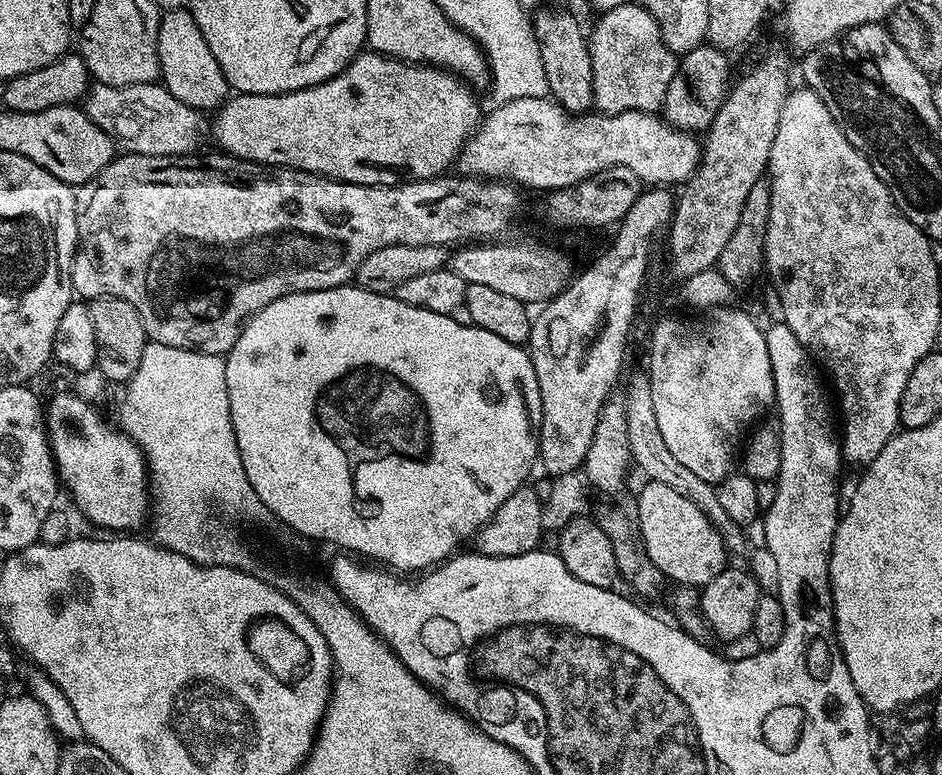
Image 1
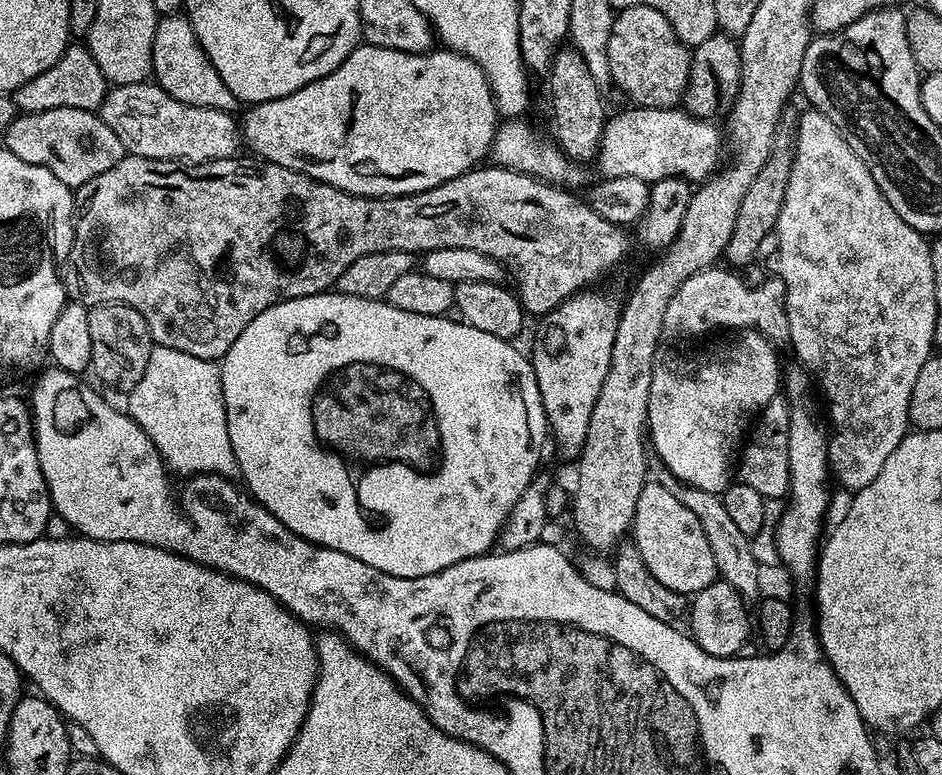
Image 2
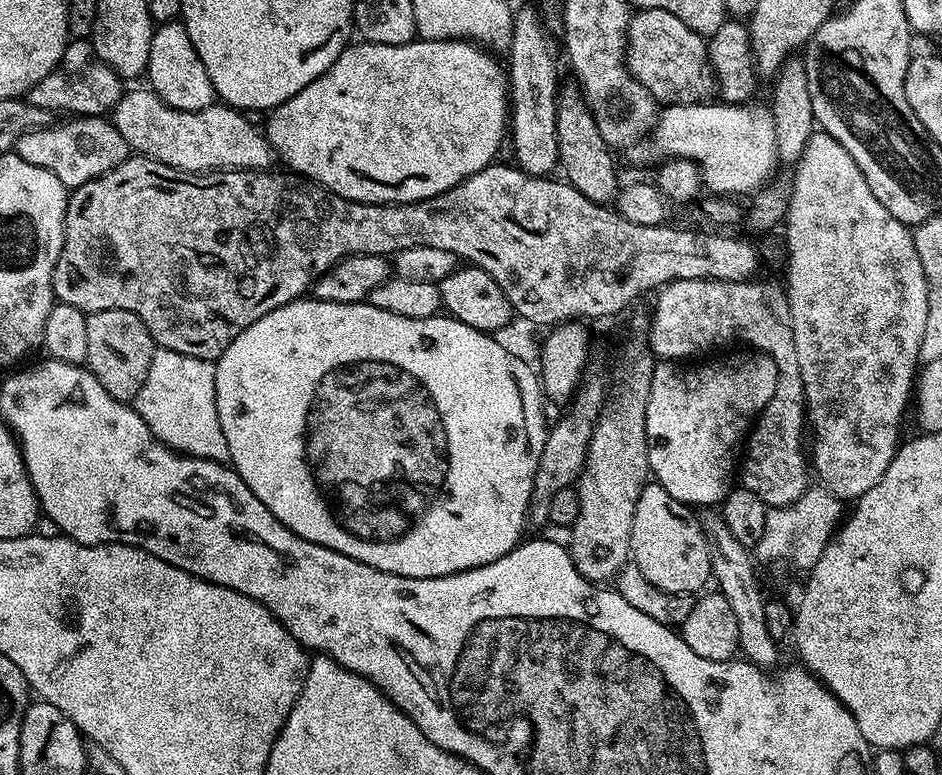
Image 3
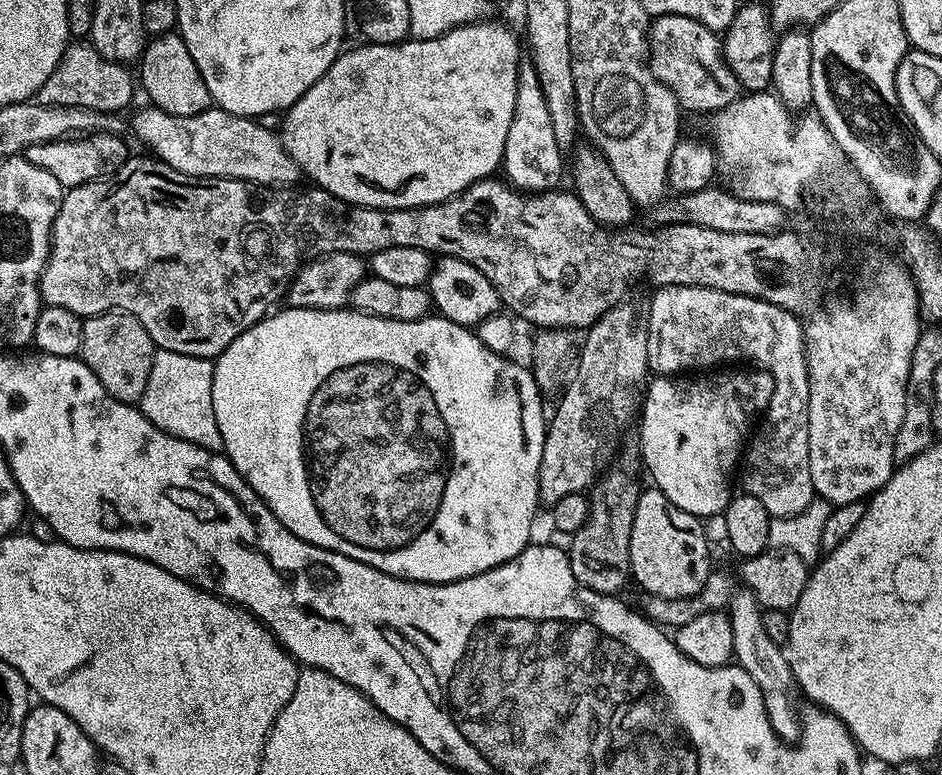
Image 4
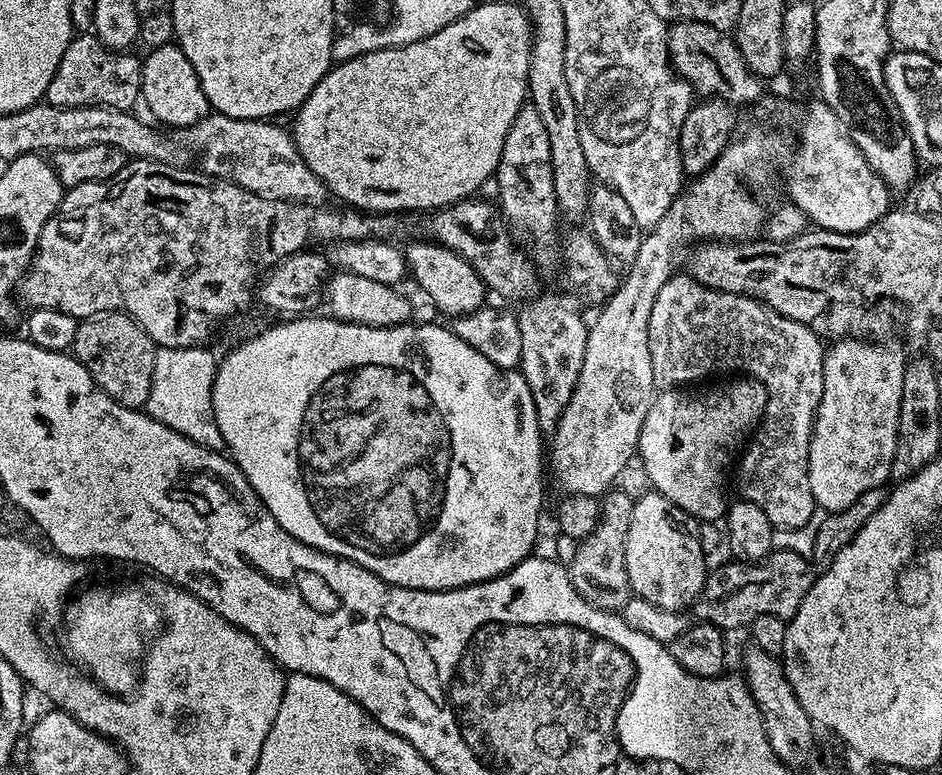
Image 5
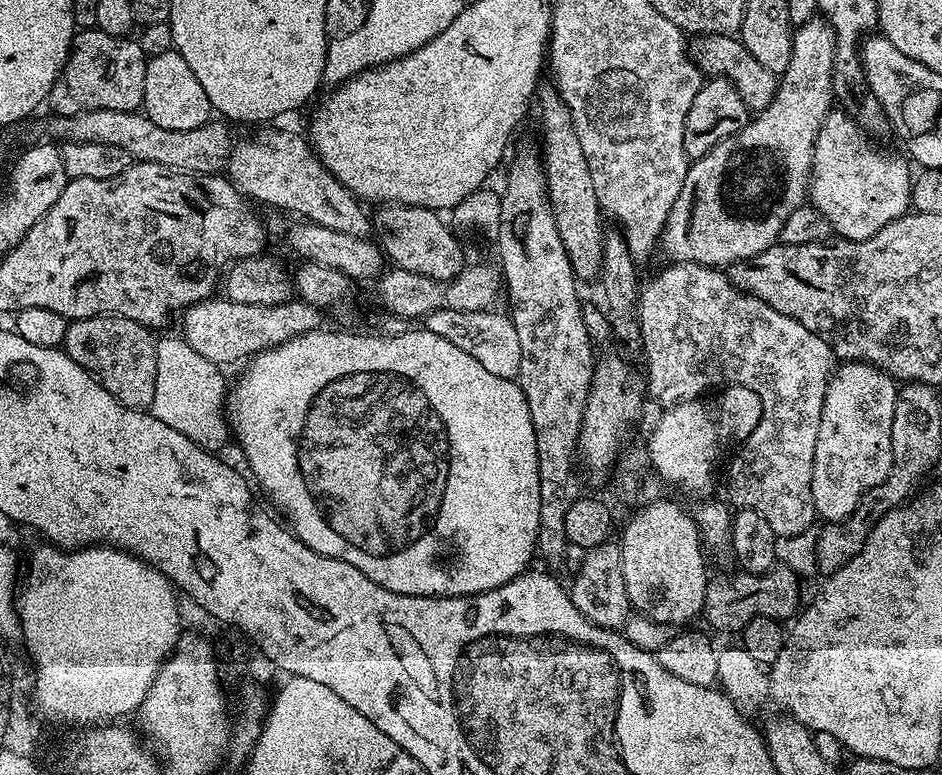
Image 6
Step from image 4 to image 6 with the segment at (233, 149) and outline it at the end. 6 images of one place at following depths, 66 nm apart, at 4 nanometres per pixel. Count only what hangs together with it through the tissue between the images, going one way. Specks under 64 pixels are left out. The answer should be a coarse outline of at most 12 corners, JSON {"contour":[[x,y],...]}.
{"contour":[[296,132],[233,143],[257,205],[367,237],[365,205]]}

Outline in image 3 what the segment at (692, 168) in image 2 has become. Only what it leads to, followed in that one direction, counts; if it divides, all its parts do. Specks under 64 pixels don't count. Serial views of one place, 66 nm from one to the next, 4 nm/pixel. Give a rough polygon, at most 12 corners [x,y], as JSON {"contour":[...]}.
{"contour":[[667,105],[640,164],[693,160],[709,193],[755,194],[778,168],[767,107]]}

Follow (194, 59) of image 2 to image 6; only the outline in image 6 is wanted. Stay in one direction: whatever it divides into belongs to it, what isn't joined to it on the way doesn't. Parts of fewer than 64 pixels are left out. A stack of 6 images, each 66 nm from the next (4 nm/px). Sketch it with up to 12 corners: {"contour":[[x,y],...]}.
{"contour":[[148,57],[142,111],[194,130],[214,109],[186,58]]}

